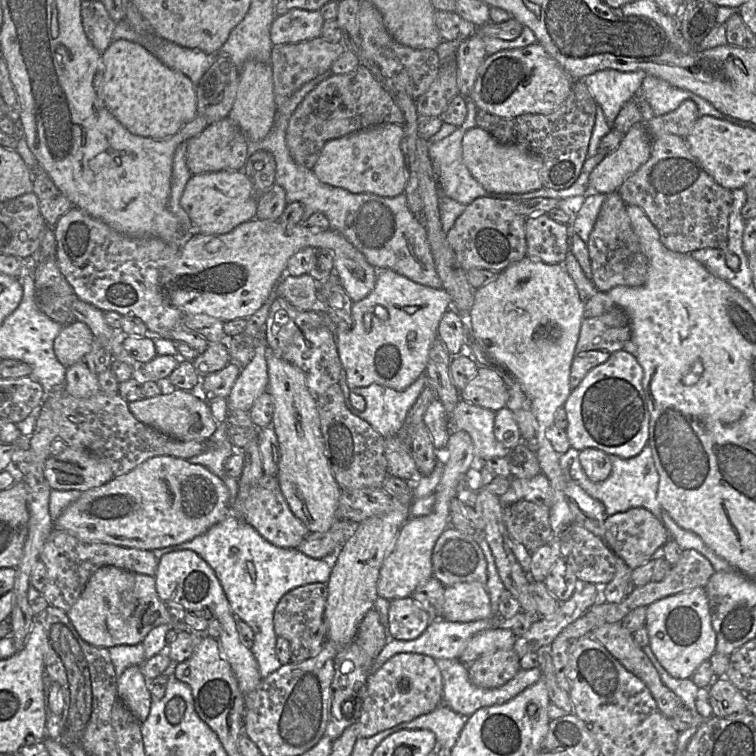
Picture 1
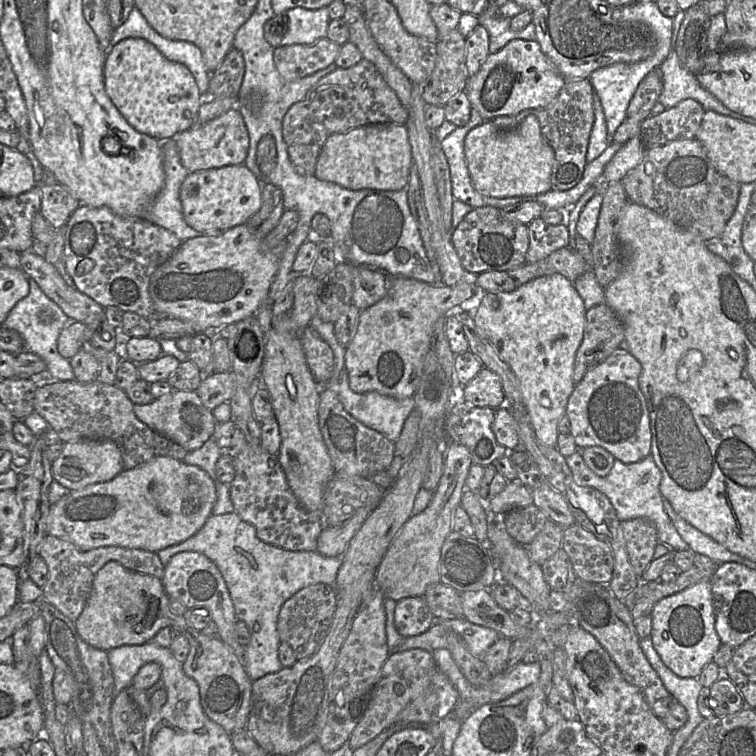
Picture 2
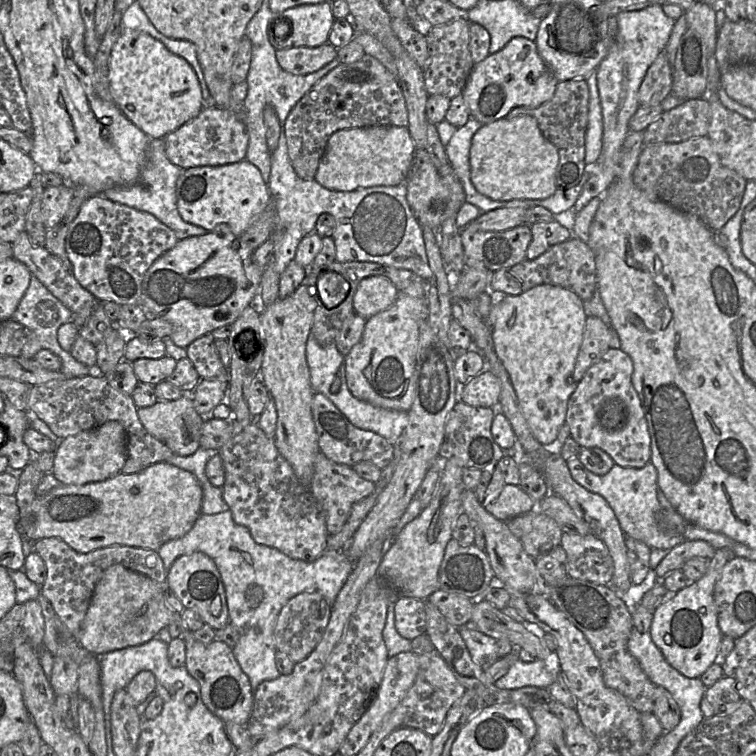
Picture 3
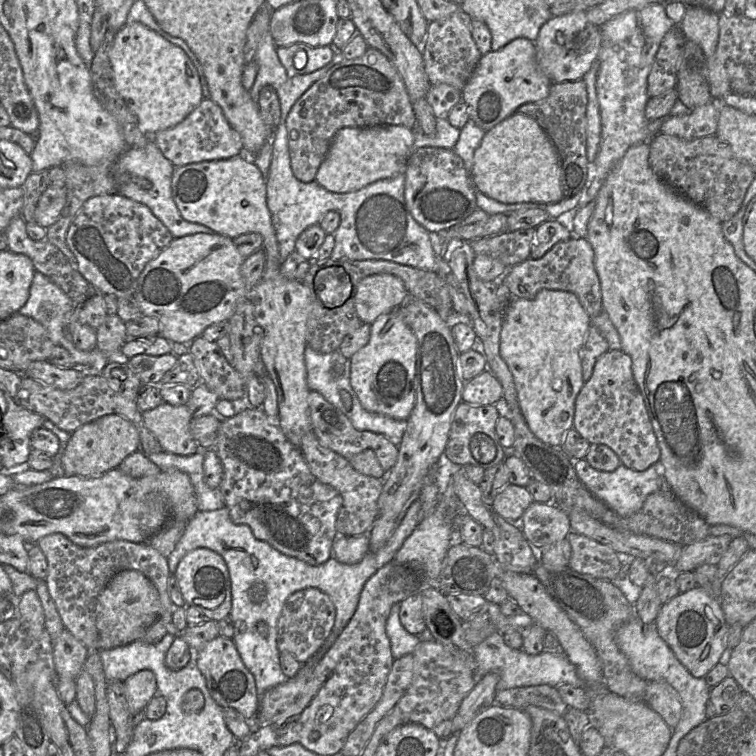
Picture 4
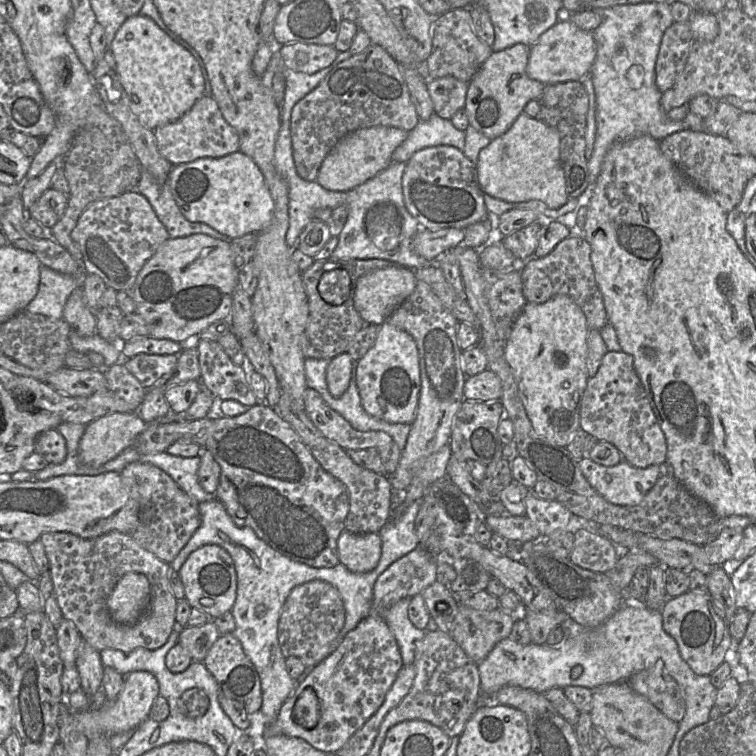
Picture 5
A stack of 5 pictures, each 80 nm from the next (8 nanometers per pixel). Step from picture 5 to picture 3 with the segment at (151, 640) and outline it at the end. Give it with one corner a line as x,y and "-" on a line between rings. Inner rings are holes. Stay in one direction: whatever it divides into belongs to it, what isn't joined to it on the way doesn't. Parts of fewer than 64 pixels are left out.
46,537
34,543
28,543
29,548
35,550
46,565
47,577
41,585
41,594
50,601
60,620
77,639
95,586
103,572
111,565
121,564
127,569
141,573
161,585
166,585
166,569
156,550
112,545
88,553
80,553
56,537

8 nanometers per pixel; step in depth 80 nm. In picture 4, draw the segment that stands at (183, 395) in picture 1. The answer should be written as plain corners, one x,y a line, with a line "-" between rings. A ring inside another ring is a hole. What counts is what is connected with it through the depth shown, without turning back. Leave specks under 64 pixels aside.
163,402
154,409
142,412
142,418
164,452
188,456
200,450
190,430
193,417
186,404
175,406

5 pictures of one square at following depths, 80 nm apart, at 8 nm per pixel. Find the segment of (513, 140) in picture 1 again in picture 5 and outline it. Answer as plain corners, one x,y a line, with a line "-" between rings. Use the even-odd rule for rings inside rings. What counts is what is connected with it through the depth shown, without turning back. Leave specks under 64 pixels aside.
582,81
546,85
542,95
529,101
523,113
558,130
560,159
563,166
568,199
580,197
589,183
588,161
585,157
588,95

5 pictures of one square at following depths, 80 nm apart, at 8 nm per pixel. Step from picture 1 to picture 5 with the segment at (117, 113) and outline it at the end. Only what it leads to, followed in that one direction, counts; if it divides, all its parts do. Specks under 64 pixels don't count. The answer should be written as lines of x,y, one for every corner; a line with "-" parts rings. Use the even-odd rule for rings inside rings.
141,14
127,18
117,31
111,48
130,107
144,127
154,131
177,121
205,95
205,82
197,60
153,19

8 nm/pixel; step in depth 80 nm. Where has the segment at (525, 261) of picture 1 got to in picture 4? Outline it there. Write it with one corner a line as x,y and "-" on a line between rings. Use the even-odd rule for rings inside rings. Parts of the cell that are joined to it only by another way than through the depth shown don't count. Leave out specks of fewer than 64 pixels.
543,289
533,299
513,298
505,310
500,332
500,355
507,364
514,379
518,404
529,429
538,439
549,445
561,446
564,435
573,428
575,400
585,383
582,378
581,359
585,339
590,326
591,318
580,304
577,296
568,291

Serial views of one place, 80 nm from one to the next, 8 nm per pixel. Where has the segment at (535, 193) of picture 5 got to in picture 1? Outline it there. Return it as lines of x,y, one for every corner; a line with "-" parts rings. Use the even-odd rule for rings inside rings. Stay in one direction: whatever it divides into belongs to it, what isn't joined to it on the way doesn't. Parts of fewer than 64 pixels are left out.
475,127
462,139
462,158
471,175
488,191
495,193
525,193
543,187
540,179
542,160
516,145
500,144
486,130

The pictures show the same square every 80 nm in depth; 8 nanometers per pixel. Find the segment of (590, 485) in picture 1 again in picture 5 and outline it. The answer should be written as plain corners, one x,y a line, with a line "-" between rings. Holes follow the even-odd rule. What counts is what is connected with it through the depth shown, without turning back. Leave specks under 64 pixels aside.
588,457
578,461
582,474
592,486
592,488
607,502
619,506
635,506
641,502
647,492
653,488
658,478
666,470
665,462
663,464
654,464
646,468
637,468
621,460
615,466
602,466
595,463

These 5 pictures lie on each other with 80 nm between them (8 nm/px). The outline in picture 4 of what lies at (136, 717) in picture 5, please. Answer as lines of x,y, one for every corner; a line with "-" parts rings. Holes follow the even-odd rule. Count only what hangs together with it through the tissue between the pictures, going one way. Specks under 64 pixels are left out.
141,670
124,681
125,694
130,713
142,714
150,700
157,694
157,683
154,673

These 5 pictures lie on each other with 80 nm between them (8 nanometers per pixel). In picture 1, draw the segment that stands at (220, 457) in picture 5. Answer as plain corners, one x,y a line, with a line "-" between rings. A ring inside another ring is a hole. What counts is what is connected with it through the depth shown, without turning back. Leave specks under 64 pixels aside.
264,474
251,488
243,503
243,519
268,542
281,548
296,549
310,533
304,523
289,508
279,486
277,476

